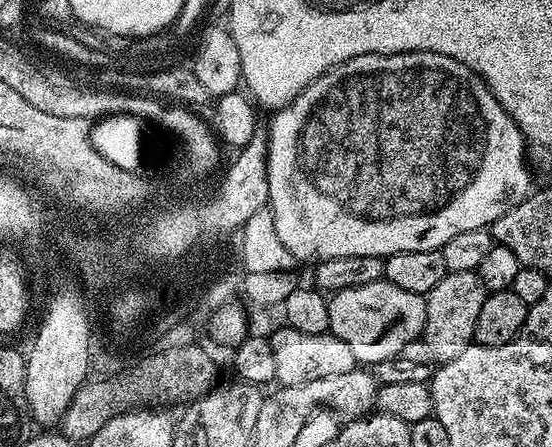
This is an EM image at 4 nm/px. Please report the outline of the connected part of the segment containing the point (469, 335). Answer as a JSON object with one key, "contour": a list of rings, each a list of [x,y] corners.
{"contour":[[[476,272],[448,273],[425,299],[425,333],[423,340],[427,348],[437,358],[438,363],[455,360],[463,348],[473,342],[475,332],[475,319],[479,317],[479,308],[483,308],[486,296],[485,285],[479,280]]]}

